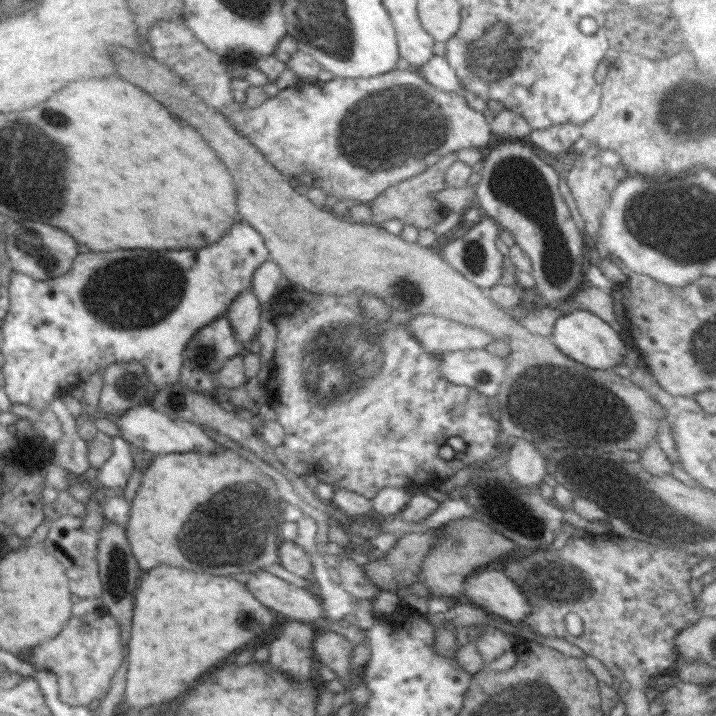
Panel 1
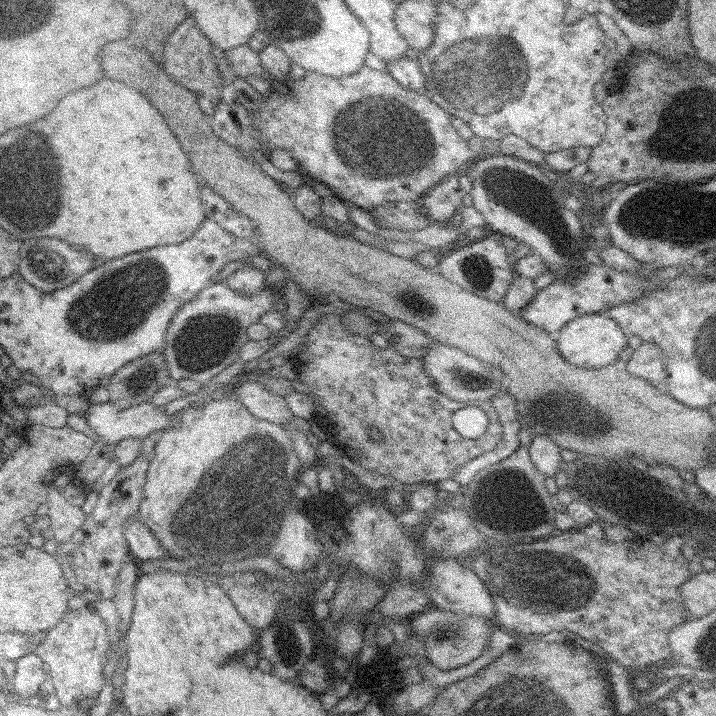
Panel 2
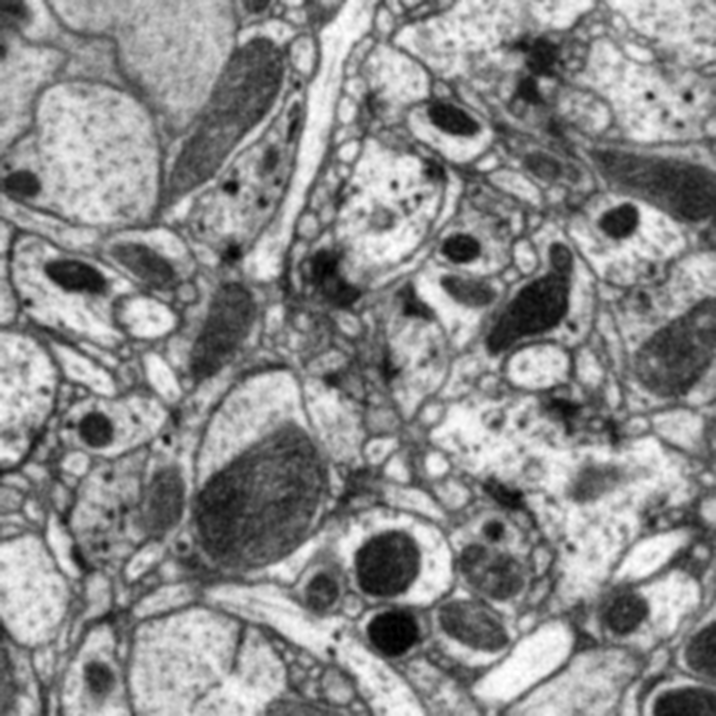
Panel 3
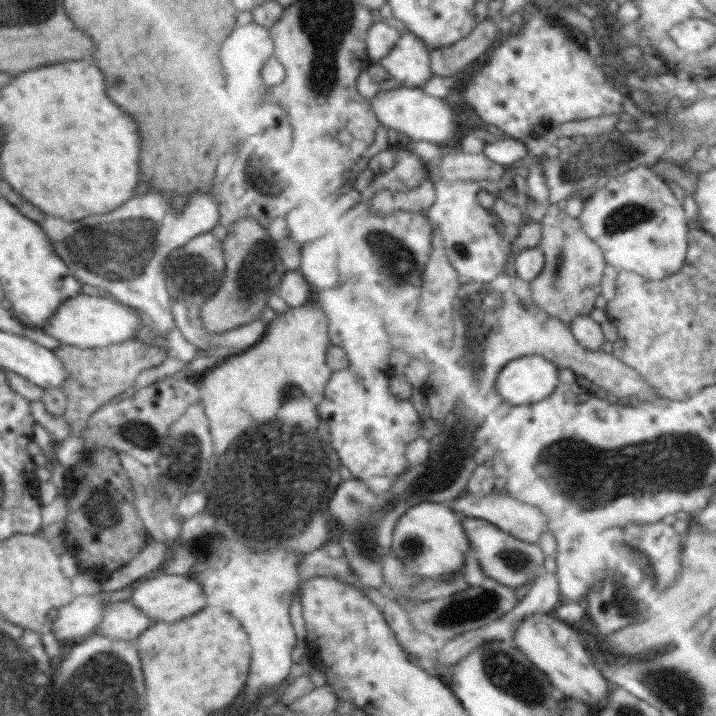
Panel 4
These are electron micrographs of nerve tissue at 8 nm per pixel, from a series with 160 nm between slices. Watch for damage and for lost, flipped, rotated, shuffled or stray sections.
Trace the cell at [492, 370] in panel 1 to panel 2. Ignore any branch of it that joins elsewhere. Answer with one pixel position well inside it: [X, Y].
[459, 376]

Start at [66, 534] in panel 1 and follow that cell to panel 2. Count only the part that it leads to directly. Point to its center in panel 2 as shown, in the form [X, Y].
[91, 560]

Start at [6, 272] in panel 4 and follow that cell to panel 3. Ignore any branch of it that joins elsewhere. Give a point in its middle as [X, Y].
[72, 294]

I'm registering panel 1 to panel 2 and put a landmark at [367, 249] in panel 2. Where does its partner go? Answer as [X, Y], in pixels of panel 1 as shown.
[374, 239]

